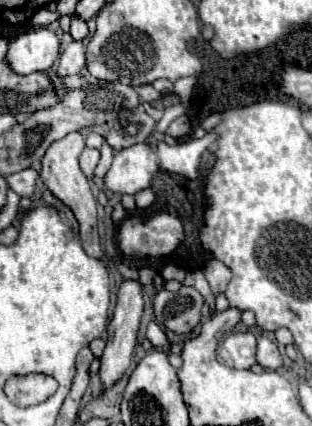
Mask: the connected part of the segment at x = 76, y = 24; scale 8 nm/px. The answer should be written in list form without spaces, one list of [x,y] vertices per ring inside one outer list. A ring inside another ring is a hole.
[[[72,16],[70,34],[72,34],[72,38],[74,38],[74,40],[84,40],[84,38],[88,36],[88,26],[86,26],[82,20],[78,20],[78,18],[74,18],[74,16]]]

